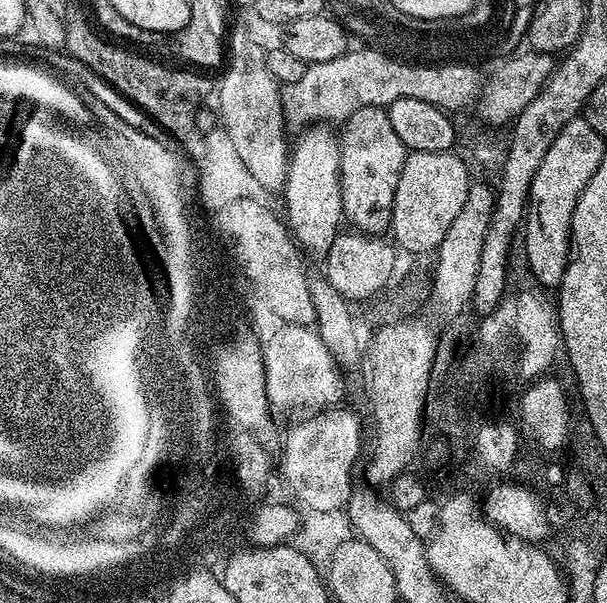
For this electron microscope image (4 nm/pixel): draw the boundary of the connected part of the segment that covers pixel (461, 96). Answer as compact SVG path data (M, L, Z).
M372 48L349 49L346 54L339 56L335 60L323 60L306 65L303 76L299 76L297 82L290 82L281 91L282 104L285 109L285 120L290 127L308 127L310 124L329 124L337 122L344 123L359 108L368 106L380 106L388 108L392 102L400 98L414 98L415 100L427 100L427 104L440 106L446 112L461 110L464 106L469 106L480 99L477 92L478 74L472 70L461 69L461 67L450 67L448 69L430 69L427 66L420 69L409 69L406 62L400 58L395 58L387 54L382 54L380 50Z

